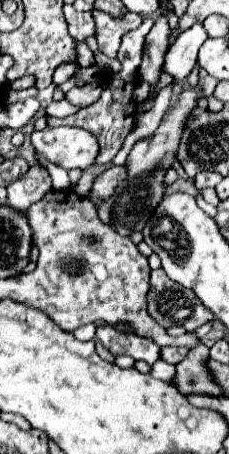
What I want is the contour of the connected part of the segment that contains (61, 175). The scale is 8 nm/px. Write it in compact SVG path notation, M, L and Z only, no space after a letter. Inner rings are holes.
M36 152L36 158L42 166L47 168L52 179L53 189L55 191L69 190L70 180L68 172L65 169L47 161L41 154L37 152Z

